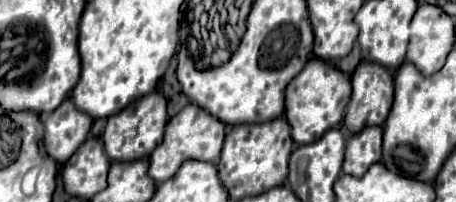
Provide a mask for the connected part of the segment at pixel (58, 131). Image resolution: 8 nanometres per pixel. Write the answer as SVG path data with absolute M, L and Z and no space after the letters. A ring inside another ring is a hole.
M71 99L63 101L53 113L45 117L45 135L43 145L47 155L63 165L77 149L83 139L87 139L93 119L79 111Z

